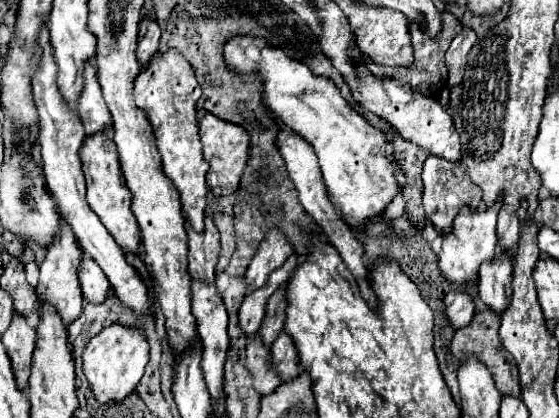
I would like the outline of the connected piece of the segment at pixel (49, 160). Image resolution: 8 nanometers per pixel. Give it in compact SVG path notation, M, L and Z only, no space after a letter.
M47 28L41 30L39 46L41 46L43 54L41 54L39 70L33 76L33 98L35 98L35 104L37 104L37 112L39 112L39 128L41 128L39 130L39 146L41 146L43 174L45 174L47 186L53 192L53 198L55 198L55 204L59 206L61 216L73 228L83 252L101 266L101 270L105 272L107 280L111 282L111 288L115 290L117 298L127 308L131 308L135 314L147 316L147 314L151 314L153 302L149 298L149 290L147 290L145 282L127 264L123 250L117 246L113 236L109 236L109 232L103 228L101 220L95 216L95 212L89 208L89 204L85 200L85 176L83 176L81 158L79 158L79 148L85 140L85 130L81 128L79 116L75 116L75 112L69 112L69 108L63 102L59 88L55 84L57 64L53 64L53 50L51 50L51 44L49 44Z

